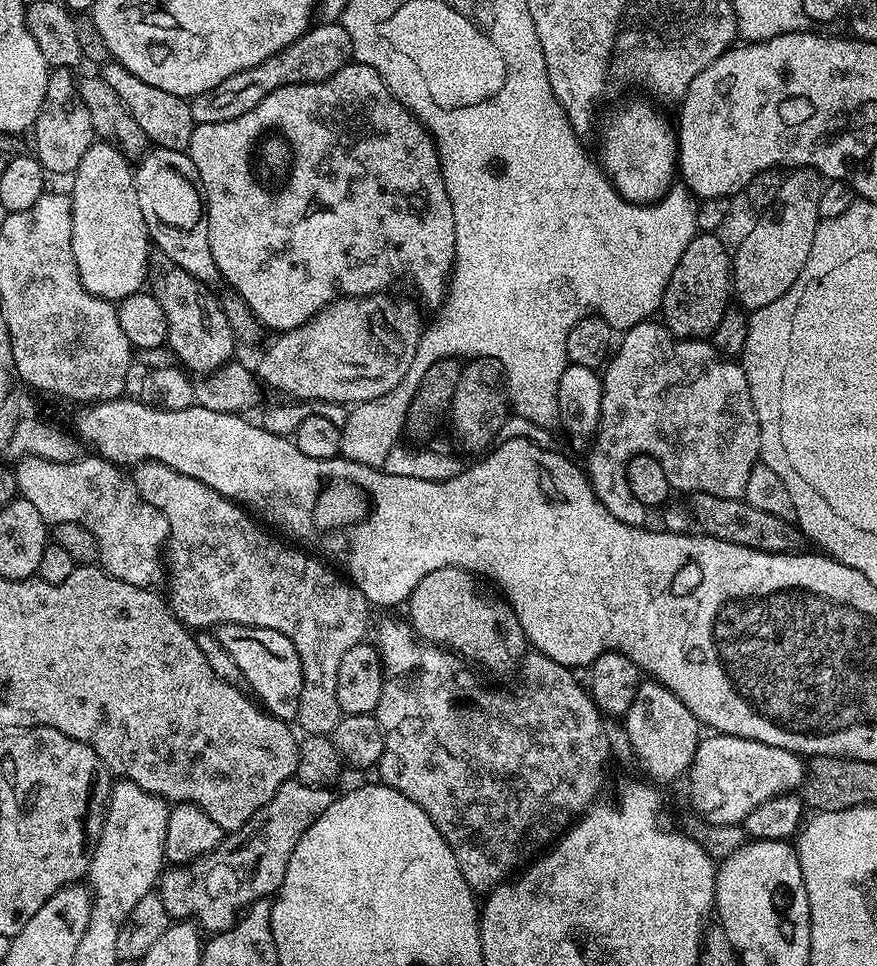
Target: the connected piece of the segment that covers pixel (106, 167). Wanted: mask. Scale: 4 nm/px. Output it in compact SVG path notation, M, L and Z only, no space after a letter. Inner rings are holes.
M93 142L90 150L82 154L82 162L78 162L76 171L70 176L72 245L74 262L78 266L78 278L82 278L82 286L86 286L90 294L113 302L125 300L130 294L141 291L148 279L150 237L146 222L142 218L142 210L138 207L138 194L132 181L133 175L129 157L117 150L114 144Z

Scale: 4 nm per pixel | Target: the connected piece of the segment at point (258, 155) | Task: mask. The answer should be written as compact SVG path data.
M349 62L328 80L313 80L310 84L287 84L278 90L274 90L274 94L266 94L266 98L262 98L262 102L258 102L258 106L254 106L254 110L246 110L246 114L242 114L238 118L230 118L230 122L210 122L209 124L195 125L190 134L190 142L186 151L189 158L194 162L194 166L198 166L198 178L202 178L204 203L208 206L207 234L210 238L210 254L218 266L223 283L228 283L232 287L231 291L239 296L252 311L253 317L257 321L261 320L266 327L273 328L273 333L289 332L298 326L302 326L307 320L317 316L328 304L334 303L335 300L354 296L374 296L383 293L385 290L391 289L388 287L391 286L392 280L400 280L403 276L408 276L409 282L420 291L421 298L432 307L432 310L439 309L440 305L444 303L448 295L448 282L452 275L452 263L454 262L454 210L450 206L450 198L446 194L446 182L442 178L442 170L440 169L440 155L427 128L417 120L416 115L409 108L404 107L404 103L388 89L384 79L370 66Z

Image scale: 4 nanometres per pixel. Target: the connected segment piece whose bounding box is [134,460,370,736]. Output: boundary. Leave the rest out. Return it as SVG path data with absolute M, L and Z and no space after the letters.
M146 460L135 465L134 479L138 494L158 509L168 523L166 568L170 580L172 576L170 607L180 623L192 630L212 630L222 624L241 624L286 634L286 638L294 642L294 650L298 650L304 679L295 723L300 724L301 733L309 736L332 736L342 719L338 706L338 662L342 662L350 646L358 646L367 637L364 635L368 632L368 600L343 575L335 576L327 563L319 559L311 560L308 557L311 555L299 547L287 548L283 539L261 527L239 504L210 490L210 486L198 482L198 478L178 474L178 470L170 470L170 466L157 460Z

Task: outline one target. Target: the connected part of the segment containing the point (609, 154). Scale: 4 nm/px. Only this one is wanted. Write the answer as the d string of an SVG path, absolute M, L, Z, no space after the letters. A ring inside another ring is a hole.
M646 105L620 108L600 132L598 160L622 198L635 204L655 204L674 183L676 136L658 113L648 112Z

